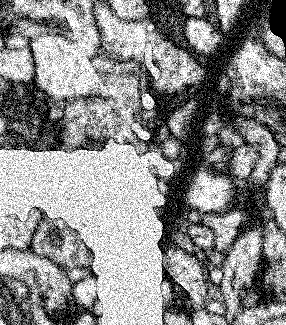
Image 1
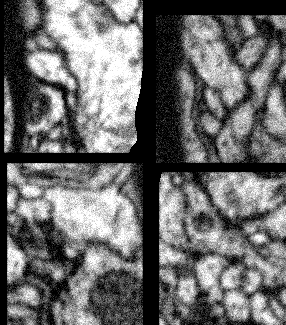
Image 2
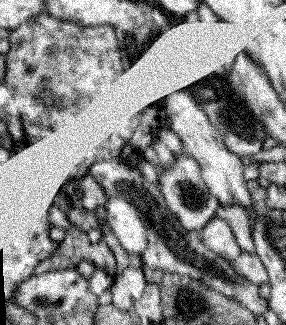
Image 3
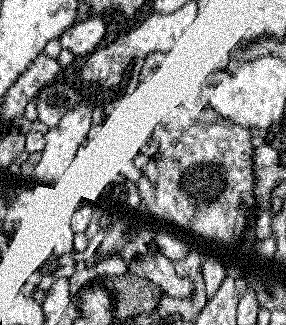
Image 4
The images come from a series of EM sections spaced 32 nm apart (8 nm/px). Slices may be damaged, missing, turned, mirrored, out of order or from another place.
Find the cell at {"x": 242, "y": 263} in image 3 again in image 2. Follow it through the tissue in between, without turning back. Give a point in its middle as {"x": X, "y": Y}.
{"x": 211, "y": 125}

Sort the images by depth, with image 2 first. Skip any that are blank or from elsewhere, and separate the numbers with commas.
2, 1, 4, 3

